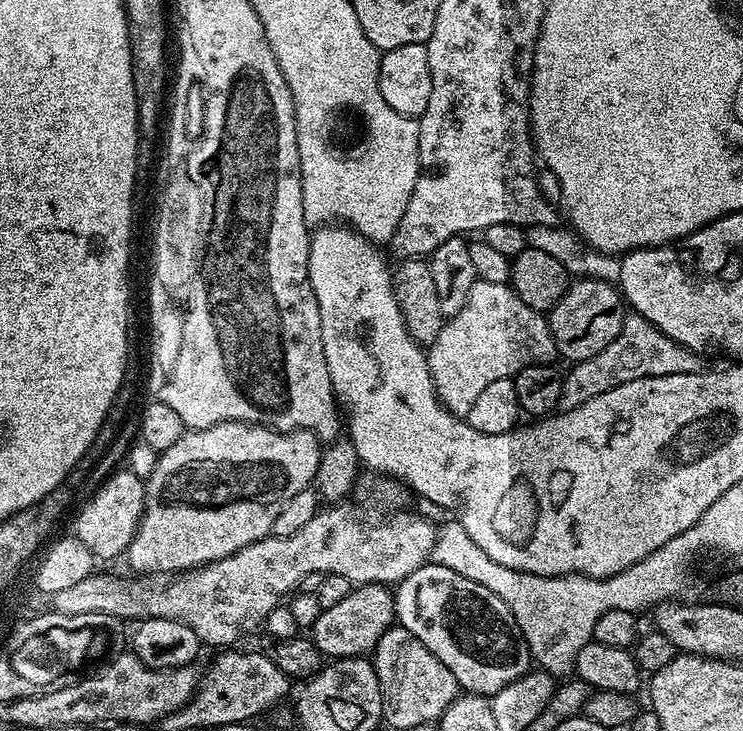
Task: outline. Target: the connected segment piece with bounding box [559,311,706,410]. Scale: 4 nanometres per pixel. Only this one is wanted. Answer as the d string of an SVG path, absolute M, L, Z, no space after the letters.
M629 311L622 322L622 330L618 330L618 338L606 346L594 358L575 361L569 372L562 376L562 394L559 407L563 410L574 410L574 406L582 406L582 402L590 402L590 398L598 398L598 394L606 394L606 390L614 390L614 386L622 386L622 382L634 382L634 378L658 378L666 374L694 374L705 371L705 357L699 352L684 348L674 338L670 338L658 330L646 318L637 312Z

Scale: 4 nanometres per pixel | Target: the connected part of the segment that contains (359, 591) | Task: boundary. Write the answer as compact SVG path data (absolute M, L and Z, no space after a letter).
M362 584L353 587L352 592L346 594L346 598L342 598L342 602L338 602L329 608L320 609L318 618L311 626L310 638L316 643L321 657L324 658L368 656L375 649L378 638L382 638L382 634L386 634L386 630L393 627L395 620L396 602L393 593L382 584Z

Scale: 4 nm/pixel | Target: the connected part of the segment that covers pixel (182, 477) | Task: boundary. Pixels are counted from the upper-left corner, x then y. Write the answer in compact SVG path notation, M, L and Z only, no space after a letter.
M231 420L209 428L185 431L184 436L178 438L178 442L174 442L174 446L170 446L170 450L159 453L159 460L154 466L154 472L146 479L144 513L140 519L138 530L128 547L126 561L128 560L130 567L137 568L136 572L140 574L177 574L215 560L221 560L254 542L266 539L274 526L274 518L278 518L280 507L286 502L290 502L290 498L294 498L294 494L298 494L298 490L309 487L315 481L321 451L321 441L317 440L316 435L312 432L275 432L273 428L263 428L260 424L247 424L241 420Z

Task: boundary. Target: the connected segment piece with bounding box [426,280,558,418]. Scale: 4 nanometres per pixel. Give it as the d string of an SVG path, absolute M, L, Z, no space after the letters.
M477 280L474 286L470 286L470 294L466 294L466 306L462 306L458 314L445 319L438 338L427 345L426 355L432 375L432 388L440 395L437 396L439 403L455 416L467 418L470 406L474 406L478 394L482 394L490 382L498 382L498 378L513 379L519 372L526 370L526 366L552 364L558 353L545 313L526 306L526 302L522 302L522 298L518 298L518 294L508 284Z

